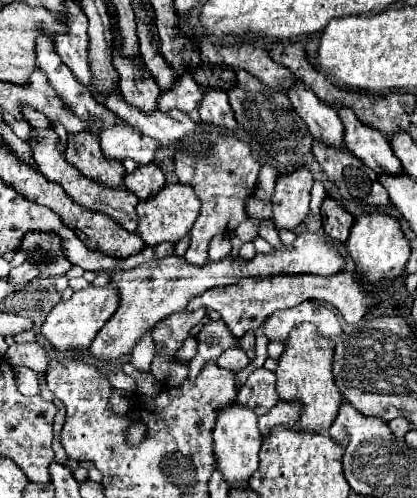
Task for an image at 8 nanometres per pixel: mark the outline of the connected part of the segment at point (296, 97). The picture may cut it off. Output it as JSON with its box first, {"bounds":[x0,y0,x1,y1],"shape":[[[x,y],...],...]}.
{"bounds":[285,81,343,147],"shape":[[[295,81],[295,85],[285,89],[285,93],[287,93],[293,109],[307,123],[309,133],[315,139],[325,141],[335,147],[339,147],[343,143],[343,123],[331,105],[325,105],[301,81]]]}

